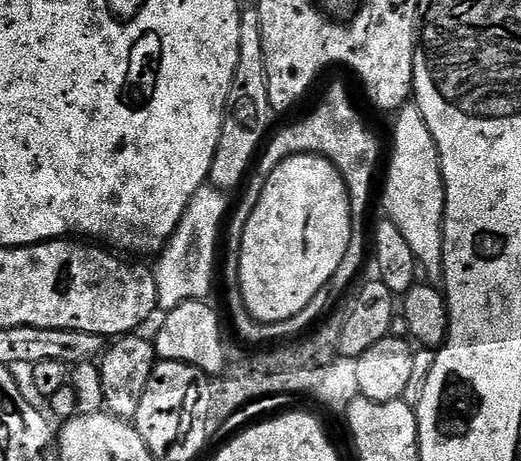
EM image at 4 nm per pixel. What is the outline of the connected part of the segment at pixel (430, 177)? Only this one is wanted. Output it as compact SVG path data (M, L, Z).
M409 103L395 114L396 138L392 141L392 162L388 165L388 178L384 181L384 209L387 220L393 221L410 247L417 262L429 273L432 279L444 275L444 172L440 170L440 156L434 139L420 114L420 108Z

